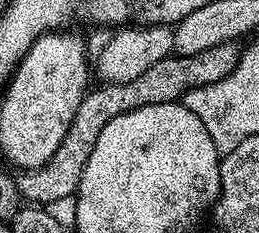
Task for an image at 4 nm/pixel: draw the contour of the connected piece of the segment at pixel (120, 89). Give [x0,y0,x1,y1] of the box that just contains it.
[16,42,242,204]

